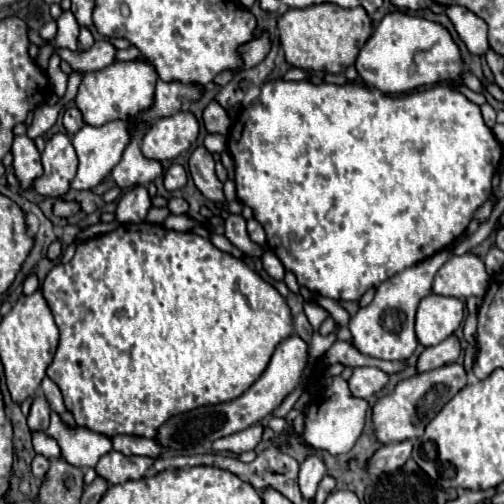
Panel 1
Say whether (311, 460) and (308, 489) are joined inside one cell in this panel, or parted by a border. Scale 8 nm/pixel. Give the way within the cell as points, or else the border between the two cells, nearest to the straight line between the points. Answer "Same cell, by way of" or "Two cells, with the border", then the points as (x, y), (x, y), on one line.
Same cell, by way of (317, 462), (313, 475)

